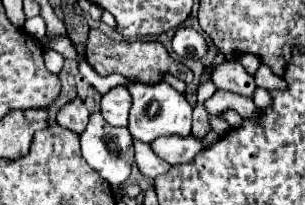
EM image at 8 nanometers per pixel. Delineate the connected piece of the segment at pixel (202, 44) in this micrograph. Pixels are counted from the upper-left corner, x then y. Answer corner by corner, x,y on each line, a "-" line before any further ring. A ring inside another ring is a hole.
185,26
179,28
171,40
171,46
175,50
175,54
179,54
181,58
187,58
189,52
193,52
193,56
201,58
207,52
207,40
203,38
203,34
199,34
197,30

